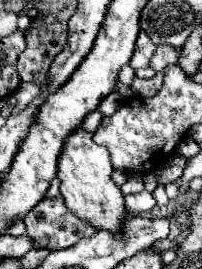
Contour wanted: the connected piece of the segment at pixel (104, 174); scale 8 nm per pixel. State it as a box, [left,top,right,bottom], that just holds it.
[58,129,128,235]

